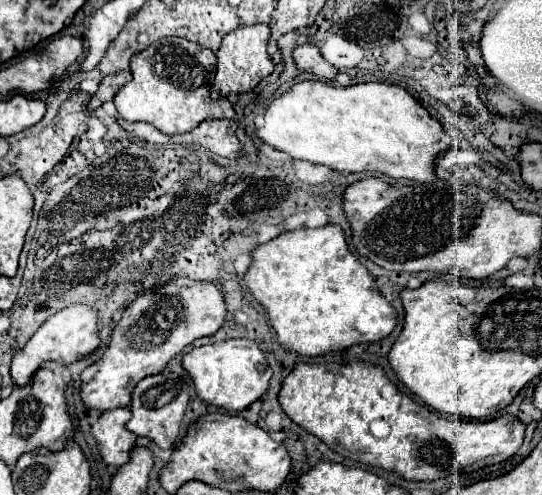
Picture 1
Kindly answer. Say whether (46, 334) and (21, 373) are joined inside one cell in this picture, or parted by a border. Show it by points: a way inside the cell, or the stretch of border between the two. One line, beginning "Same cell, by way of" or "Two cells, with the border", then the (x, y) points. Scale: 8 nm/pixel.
Same cell, by way of (34, 353)

